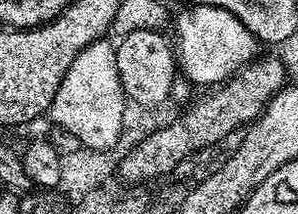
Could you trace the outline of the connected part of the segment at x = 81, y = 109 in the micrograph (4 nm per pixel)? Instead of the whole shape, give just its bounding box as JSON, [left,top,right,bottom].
[47,40,126,150]

